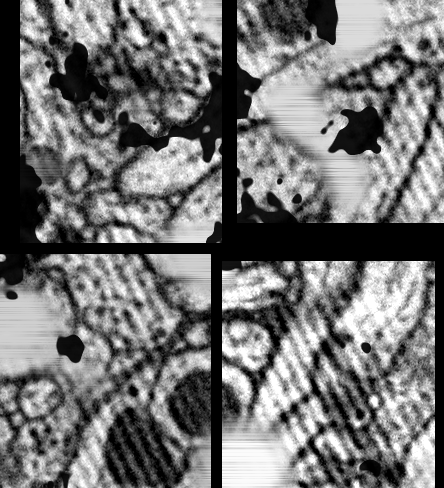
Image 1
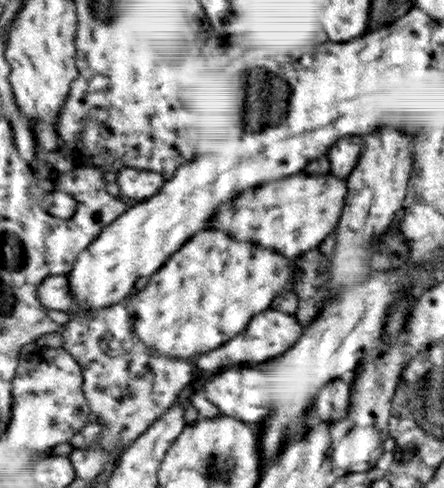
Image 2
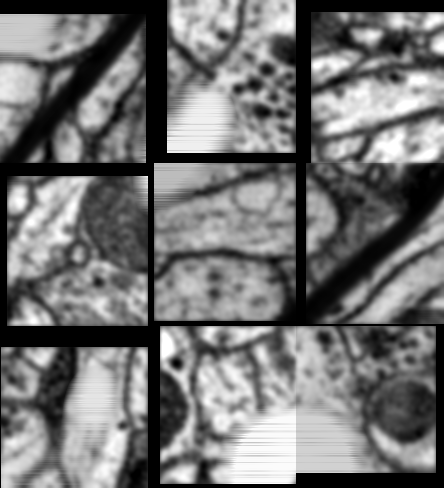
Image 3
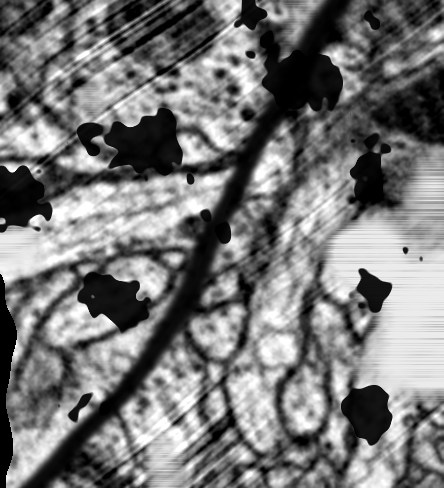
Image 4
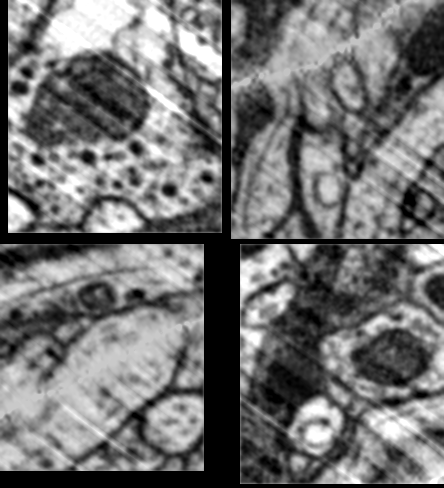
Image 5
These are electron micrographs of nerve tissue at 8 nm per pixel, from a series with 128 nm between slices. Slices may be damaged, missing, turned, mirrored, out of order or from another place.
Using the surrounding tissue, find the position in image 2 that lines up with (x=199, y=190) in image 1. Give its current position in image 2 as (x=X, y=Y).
(x=170, y=265)

